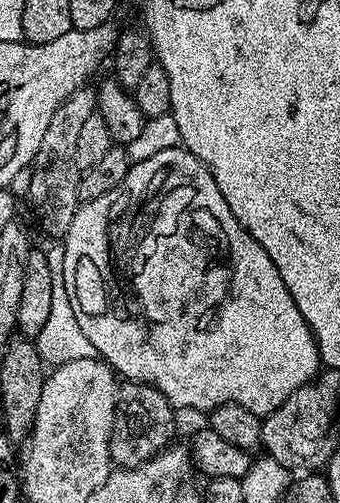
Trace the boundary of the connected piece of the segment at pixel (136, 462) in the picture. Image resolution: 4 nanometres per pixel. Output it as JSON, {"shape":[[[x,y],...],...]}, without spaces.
{"shape":[[[129,380],[123,381],[118,387],[118,407],[114,409],[114,423],[112,424],[112,436],[110,437],[110,461],[115,467],[129,468],[131,466],[139,466],[144,464],[154,454],[160,453],[161,450],[167,449],[171,445],[170,437],[174,434],[174,414],[176,415],[175,407],[171,406],[169,400],[164,397],[154,386],[149,386],[147,382],[132,382]]]}

